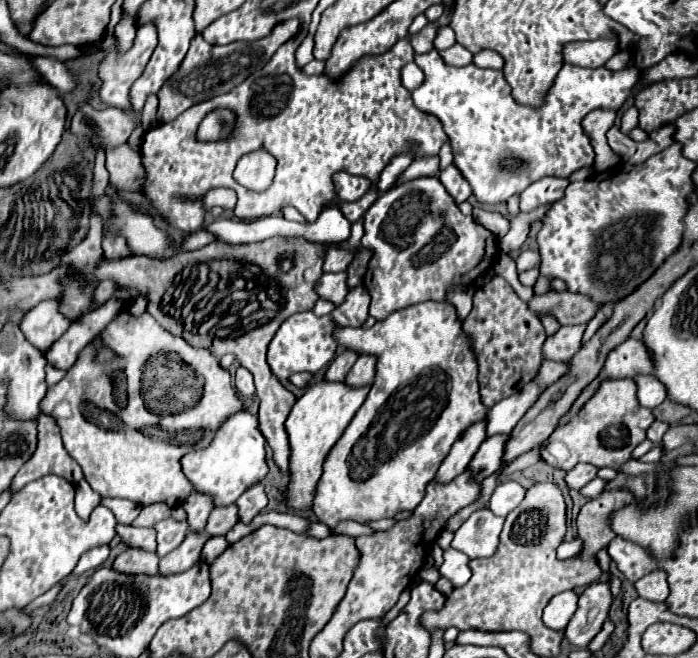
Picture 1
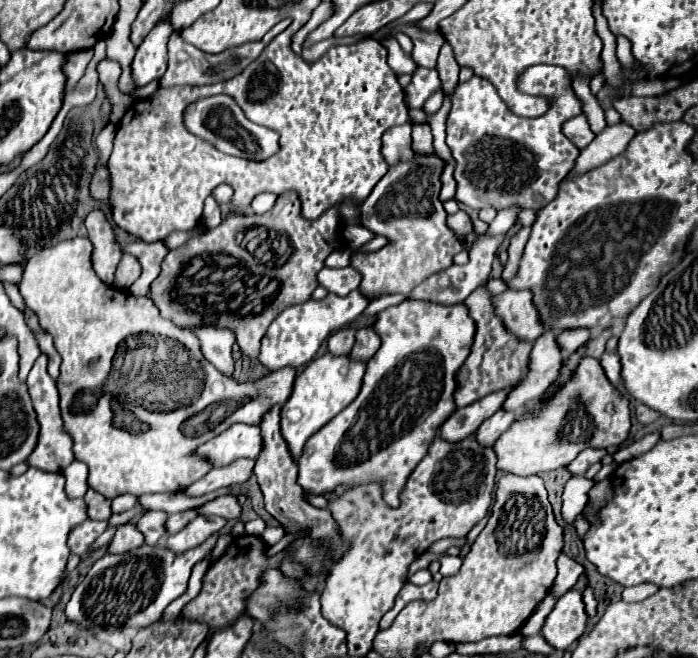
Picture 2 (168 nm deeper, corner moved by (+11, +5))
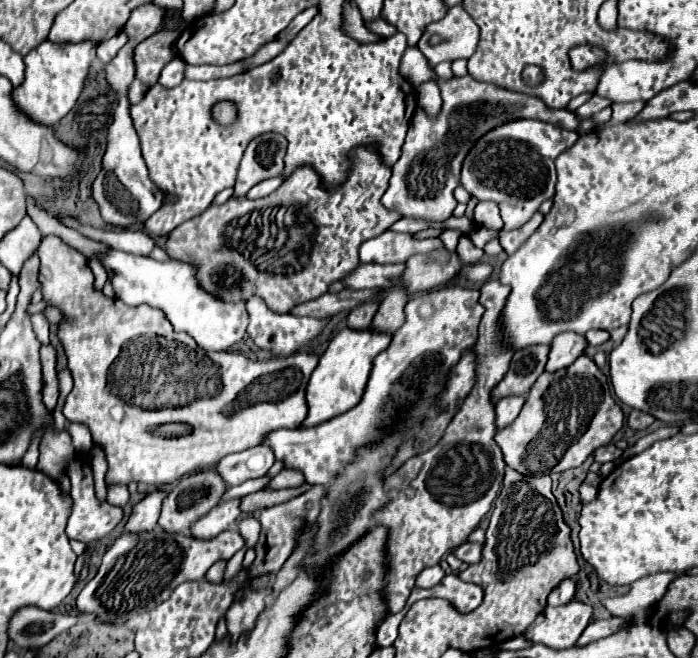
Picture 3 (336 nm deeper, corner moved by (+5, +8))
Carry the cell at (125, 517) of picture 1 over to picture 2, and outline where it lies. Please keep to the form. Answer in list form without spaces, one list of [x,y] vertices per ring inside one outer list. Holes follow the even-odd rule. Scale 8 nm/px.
[[[192,509],[192,511],[184,511],[184,513],[176,513],[176,515],[170,515],[170,517],[168,517],[168,525],[166,525],[168,535],[178,533],[178,531],[184,529],[190,521],[194,521],[196,517],[198,517],[196,509]]]

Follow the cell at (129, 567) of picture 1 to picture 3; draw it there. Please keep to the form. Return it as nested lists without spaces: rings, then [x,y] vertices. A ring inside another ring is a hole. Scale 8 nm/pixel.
[[[152,492],[148,494],[142,502],[138,502],[126,522],[126,532],[132,532],[132,534],[138,534],[138,532],[148,532],[156,526],[158,522],[158,514],[160,514],[160,506],[162,506],[162,500],[164,500],[164,492]]]

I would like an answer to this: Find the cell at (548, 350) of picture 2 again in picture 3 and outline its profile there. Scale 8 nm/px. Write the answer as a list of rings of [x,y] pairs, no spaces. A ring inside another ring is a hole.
[[[566,332],[566,334],[554,336],[554,340],[550,344],[546,372],[556,372],[556,370],[562,370],[562,368],[570,366],[578,356],[584,354],[586,346],[588,346],[588,342],[580,334]]]

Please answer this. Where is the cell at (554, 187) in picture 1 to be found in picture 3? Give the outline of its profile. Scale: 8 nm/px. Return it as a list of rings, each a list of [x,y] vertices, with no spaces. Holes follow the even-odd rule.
[[[476,228],[476,232],[472,230],[468,236],[472,238],[472,242],[478,246],[478,248],[484,248],[486,242],[490,242],[492,238],[498,238],[500,230],[486,230],[486,228]]]

